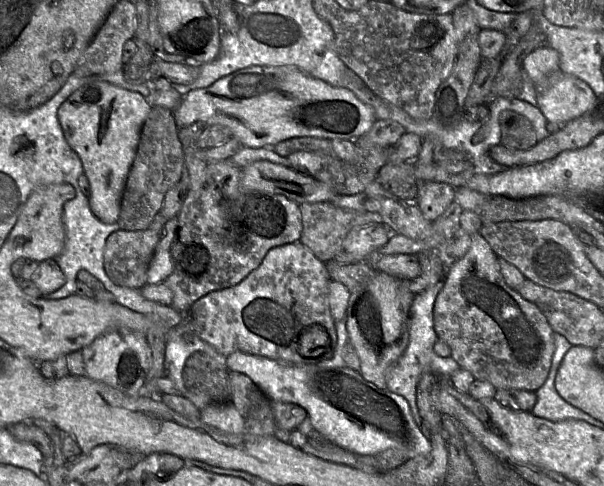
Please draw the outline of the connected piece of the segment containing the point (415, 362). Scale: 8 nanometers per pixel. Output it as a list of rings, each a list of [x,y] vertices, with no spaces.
[[[443,280],[439,281],[434,286],[423,290],[419,294],[415,294],[410,310],[408,346],[402,356],[386,371],[387,389],[403,396],[407,400],[417,425],[428,439],[431,438],[432,433],[423,424],[423,419],[417,406],[416,394],[417,385],[421,375],[427,371],[435,373],[435,360],[439,357],[435,354],[433,349],[438,340],[438,336],[434,329],[434,304],[442,286],[444,286]]]

